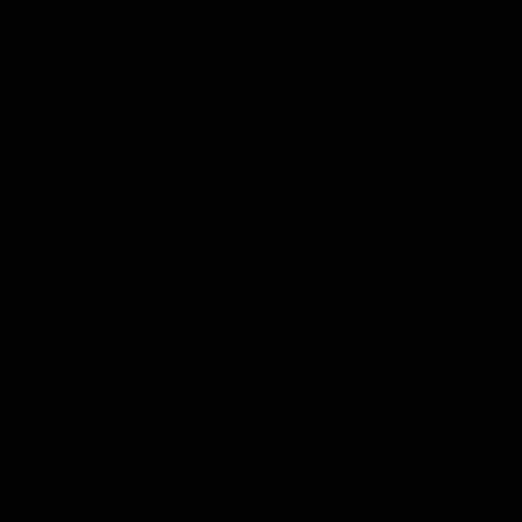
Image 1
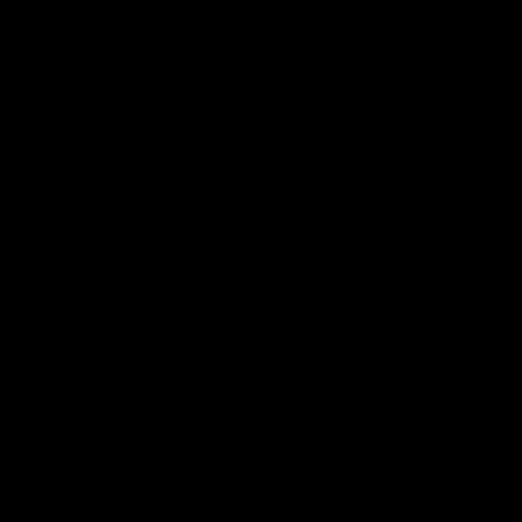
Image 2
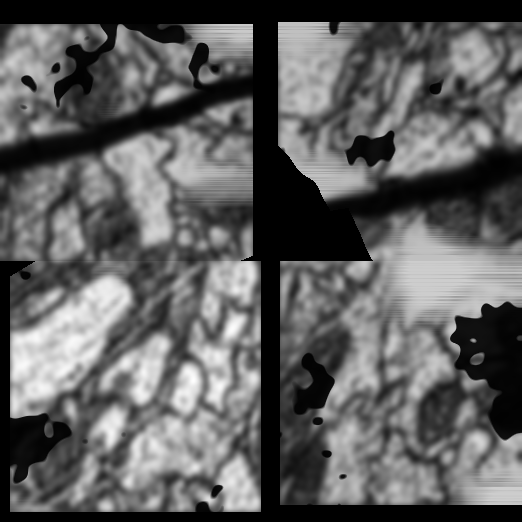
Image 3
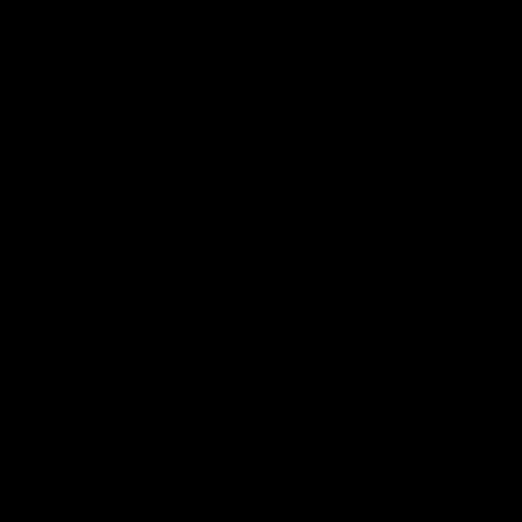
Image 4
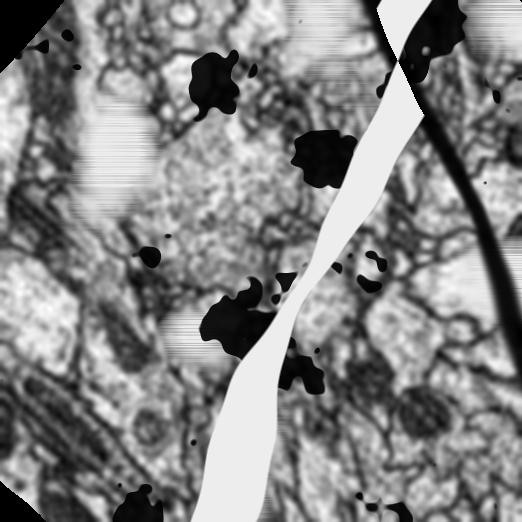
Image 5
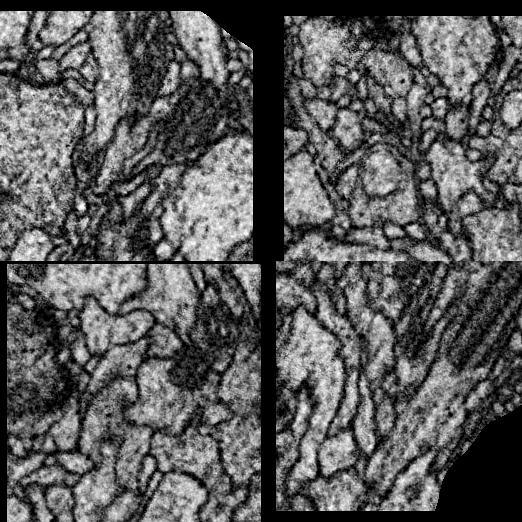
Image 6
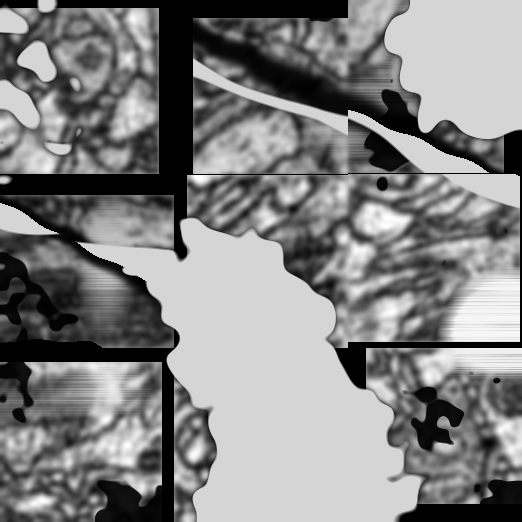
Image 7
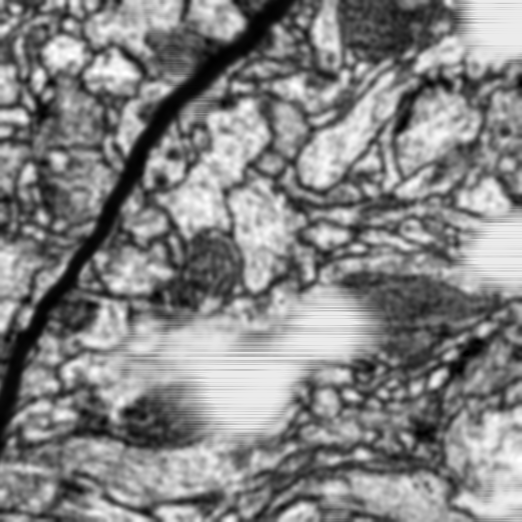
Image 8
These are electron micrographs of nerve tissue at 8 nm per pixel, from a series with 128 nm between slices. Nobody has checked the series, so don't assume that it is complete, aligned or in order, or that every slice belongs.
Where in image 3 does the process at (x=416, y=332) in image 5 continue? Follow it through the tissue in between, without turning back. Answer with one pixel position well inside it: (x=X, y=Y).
(x=129, y=149)

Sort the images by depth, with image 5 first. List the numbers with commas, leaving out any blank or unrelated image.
5, 6, 7, 8, 3

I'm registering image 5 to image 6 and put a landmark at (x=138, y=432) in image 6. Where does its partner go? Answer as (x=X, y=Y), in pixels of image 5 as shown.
(x=469, y=448)

